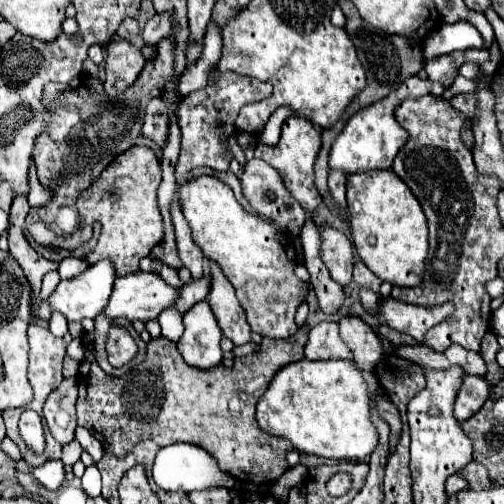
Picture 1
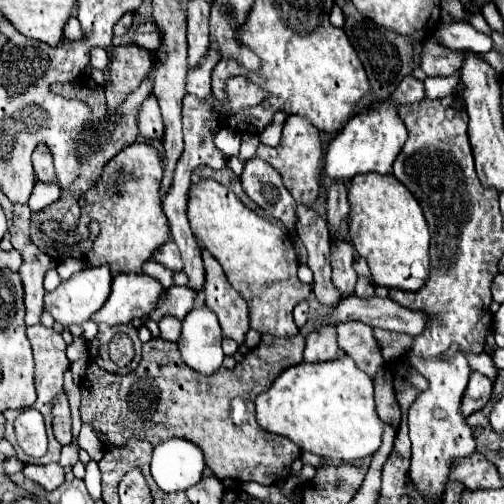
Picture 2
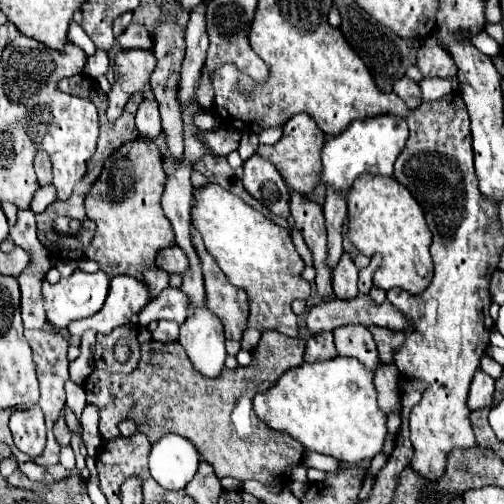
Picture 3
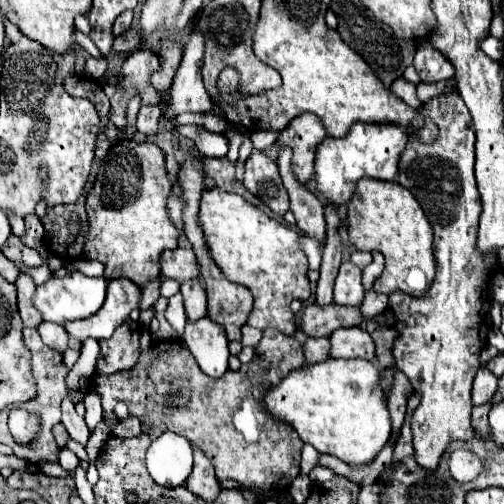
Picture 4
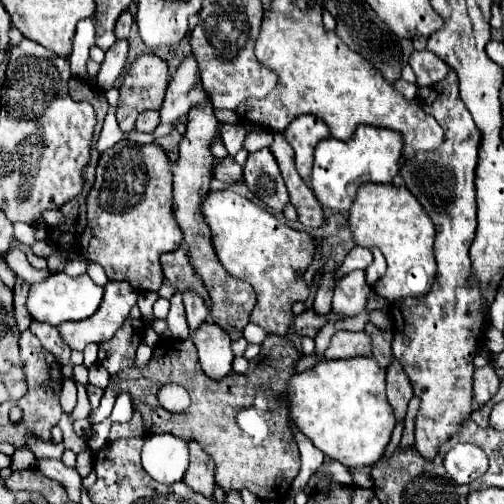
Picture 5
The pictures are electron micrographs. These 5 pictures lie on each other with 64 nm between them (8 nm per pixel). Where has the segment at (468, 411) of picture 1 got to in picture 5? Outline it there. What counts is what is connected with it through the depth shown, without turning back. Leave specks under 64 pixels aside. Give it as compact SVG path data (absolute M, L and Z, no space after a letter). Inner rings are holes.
M490 364L484 368L476 368L476 372L474 372L474 404L476 406L486 404L498 392L498 386L500 386L500 380Z

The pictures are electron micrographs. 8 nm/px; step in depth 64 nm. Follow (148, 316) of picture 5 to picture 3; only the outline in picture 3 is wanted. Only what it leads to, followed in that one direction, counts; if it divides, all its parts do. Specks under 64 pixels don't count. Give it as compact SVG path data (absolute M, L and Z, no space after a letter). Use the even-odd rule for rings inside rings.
M154 268L154 270L148 270L144 274L144 284L150 292L150 300L154 300L166 286L168 286L168 274L160 268Z

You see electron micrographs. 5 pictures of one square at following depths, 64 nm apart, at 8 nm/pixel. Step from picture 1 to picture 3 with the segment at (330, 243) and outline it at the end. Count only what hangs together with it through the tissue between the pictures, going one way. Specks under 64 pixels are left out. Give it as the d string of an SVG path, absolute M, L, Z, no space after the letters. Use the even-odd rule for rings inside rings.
M342 254L340 264L332 272L332 288L340 300L354 300L358 296L358 268L348 254Z

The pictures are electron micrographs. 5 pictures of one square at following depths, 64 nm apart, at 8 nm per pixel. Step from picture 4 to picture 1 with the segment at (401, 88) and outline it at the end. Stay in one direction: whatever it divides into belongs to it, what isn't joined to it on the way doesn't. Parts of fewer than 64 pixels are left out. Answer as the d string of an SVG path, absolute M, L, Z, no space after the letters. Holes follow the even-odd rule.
M410 76L402 82L402 86L396 92L390 92L384 100L356 112L346 122L344 130L330 148L330 160L328 160L330 170L342 170L346 174L368 172L368 170L390 170L394 156L408 140L408 132L394 118L394 108L406 98L426 96L428 92L430 92L430 80L420 80L418 76Z

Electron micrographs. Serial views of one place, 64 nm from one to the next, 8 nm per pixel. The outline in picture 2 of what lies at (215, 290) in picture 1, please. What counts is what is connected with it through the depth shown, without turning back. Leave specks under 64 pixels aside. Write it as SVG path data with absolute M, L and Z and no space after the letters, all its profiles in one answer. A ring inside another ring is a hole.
M200 244L204 268L206 268L206 304L208 308L218 316L222 334L226 338L236 340L238 344L244 342L244 336L248 332L248 306L240 292L236 292L230 282L226 280L220 264L210 256L210 252Z

